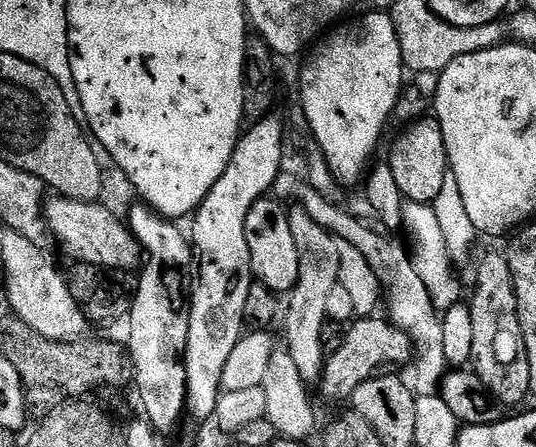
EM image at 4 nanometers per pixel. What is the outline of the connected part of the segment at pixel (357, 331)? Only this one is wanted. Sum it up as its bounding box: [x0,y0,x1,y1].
[320,317,415,403]

